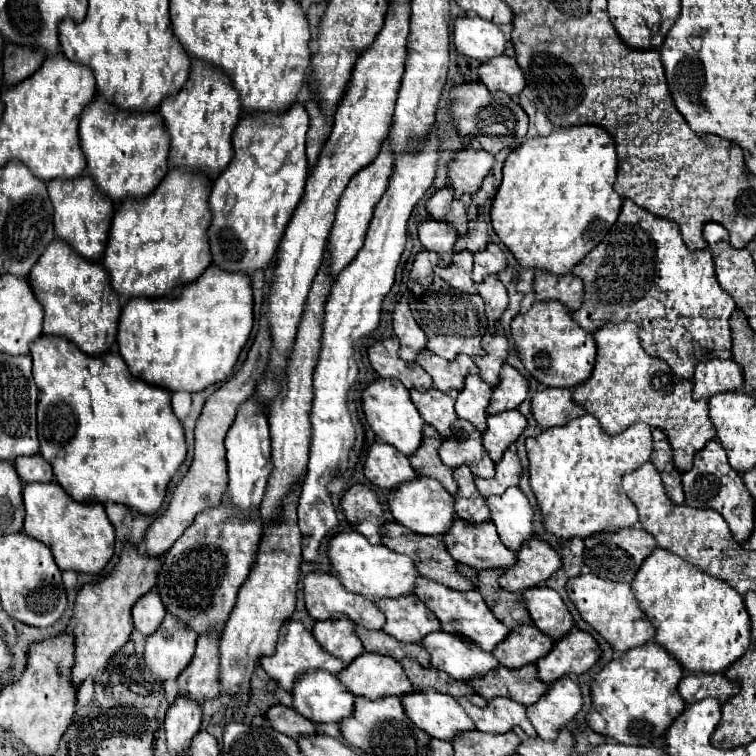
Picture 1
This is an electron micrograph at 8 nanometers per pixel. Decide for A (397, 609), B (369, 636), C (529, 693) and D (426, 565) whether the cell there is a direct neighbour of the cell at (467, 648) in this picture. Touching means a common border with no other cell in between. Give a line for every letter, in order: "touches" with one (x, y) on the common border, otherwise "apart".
A: touches (430, 633)
B: touches (427, 653)
C: touches (483, 674)
D: apart

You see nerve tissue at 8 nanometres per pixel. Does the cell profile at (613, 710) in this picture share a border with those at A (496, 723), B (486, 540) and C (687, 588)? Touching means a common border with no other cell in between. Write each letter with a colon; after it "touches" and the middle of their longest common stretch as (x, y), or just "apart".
A: apart
B: apart
C: touches (670, 654)

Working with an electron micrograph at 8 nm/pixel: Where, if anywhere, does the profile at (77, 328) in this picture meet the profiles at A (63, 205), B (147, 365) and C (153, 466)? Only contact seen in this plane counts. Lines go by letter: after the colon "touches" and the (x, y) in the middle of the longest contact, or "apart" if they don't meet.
A: touches (77, 250)
B: touches (117, 325)
C: touches (77, 345)

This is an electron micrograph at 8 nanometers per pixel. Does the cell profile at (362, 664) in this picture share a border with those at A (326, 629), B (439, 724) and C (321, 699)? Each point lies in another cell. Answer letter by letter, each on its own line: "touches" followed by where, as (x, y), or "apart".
A: touches (355, 657)
B: touches (406, 693)
C: touches (345, 686)

